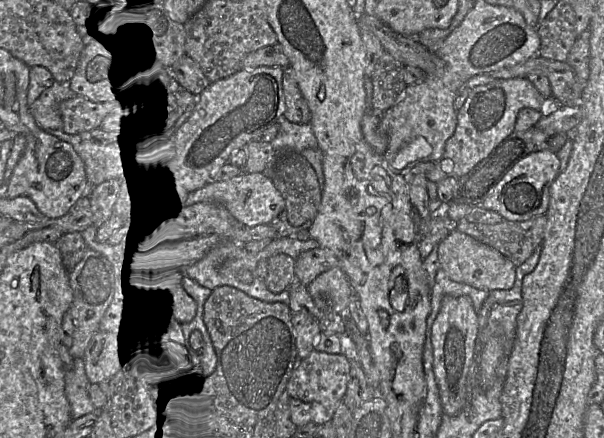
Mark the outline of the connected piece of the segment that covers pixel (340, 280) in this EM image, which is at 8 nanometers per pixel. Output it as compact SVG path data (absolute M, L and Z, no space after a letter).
M339 266L320 274L308 287L313 299L325 299L330 312L339 315L347 313L353 290L350 283Z

